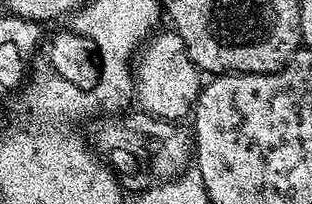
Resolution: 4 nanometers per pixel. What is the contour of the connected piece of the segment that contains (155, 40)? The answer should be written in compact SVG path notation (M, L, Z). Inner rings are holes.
M174 30L167 31L157 31L151 35L137 53L133 71L134 98L141 111L178 122L195 107L202 87L202 76L189 58L181 36Z

